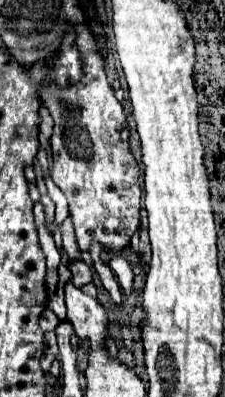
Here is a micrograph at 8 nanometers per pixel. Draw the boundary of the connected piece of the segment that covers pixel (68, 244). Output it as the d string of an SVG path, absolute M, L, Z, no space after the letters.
M67 217L67 229L63 231L63 247L65 251L69 253L69 259L79 259L79 247L77 247L77 241L75 241L75 231L73 231L73 223L71 223L71 217Z

